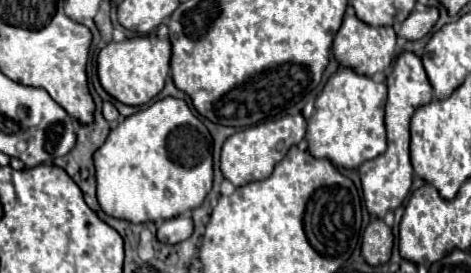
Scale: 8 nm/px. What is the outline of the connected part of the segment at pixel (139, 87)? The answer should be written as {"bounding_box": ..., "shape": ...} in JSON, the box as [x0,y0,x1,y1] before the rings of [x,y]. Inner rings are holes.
{"bounding_box":[97,35,171,105],"shape":[[[139,35],[121,43],[109,43],[97,55],[99,83],[113,99],[125,105],[145,105],[163,89],[169,75],[169,59],[171,43],[155,35]]]}

